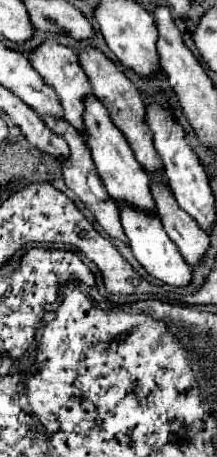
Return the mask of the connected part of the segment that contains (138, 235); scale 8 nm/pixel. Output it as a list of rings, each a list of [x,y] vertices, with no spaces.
[[[120,207],[120,219],[122,219],[122,227],[126,231],[126,237],[130,239],[130,249],[134,253],[134,257],[152,277],[156,277],[168,285],[174,285],[174,287],[190,285],[192,269],[190,269],[190,265],[186,265],[178,247],[170,241],[170,237],[166,235],[166,231],[156,215],[146,215],[146,211],[134,211],[132,207]]]

